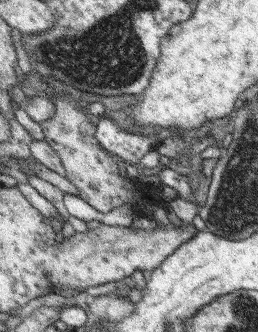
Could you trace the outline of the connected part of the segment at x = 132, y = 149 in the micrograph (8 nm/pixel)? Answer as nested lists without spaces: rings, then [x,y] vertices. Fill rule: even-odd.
[[[112,112],[110,120],[98,117],[94,135],[104,150],[117,155],[125,163],[137,163],[142,155],[152,150],[160,140],[152,135],[132,135],[124,131],[120,125],[112,122],[118,119],[118,115]]]

